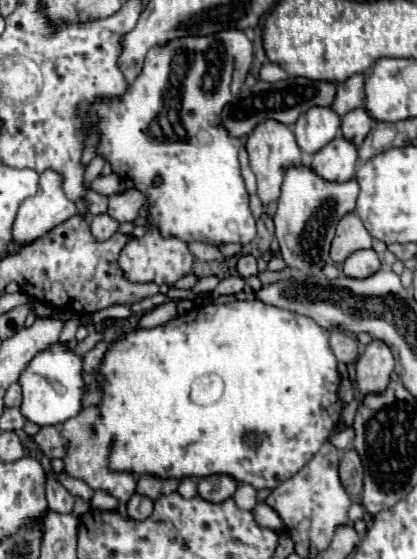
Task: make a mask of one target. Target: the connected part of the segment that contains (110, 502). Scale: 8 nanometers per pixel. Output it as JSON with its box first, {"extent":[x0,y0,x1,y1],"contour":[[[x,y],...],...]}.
{"extent":[91,491,118,512],"contour":[[[95,491],[93,498],[91,499],[91,507],[93,509],[107,510],[116,512],[118,508],[118,500],[105,491]]]}

